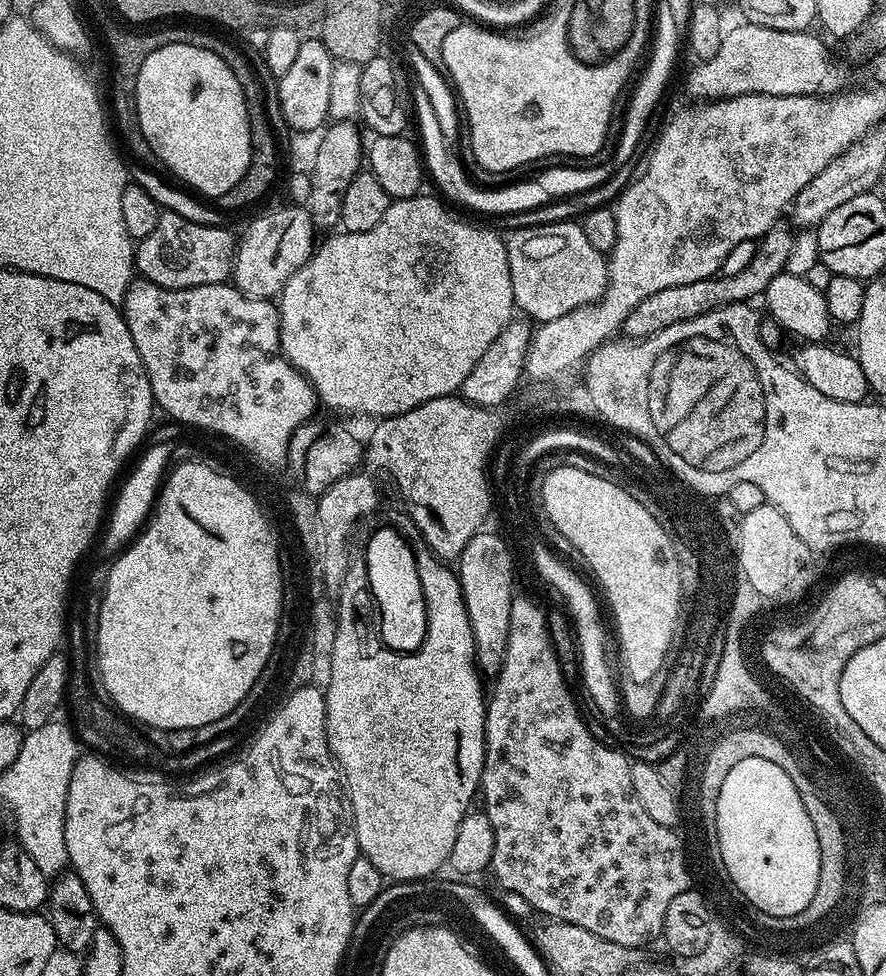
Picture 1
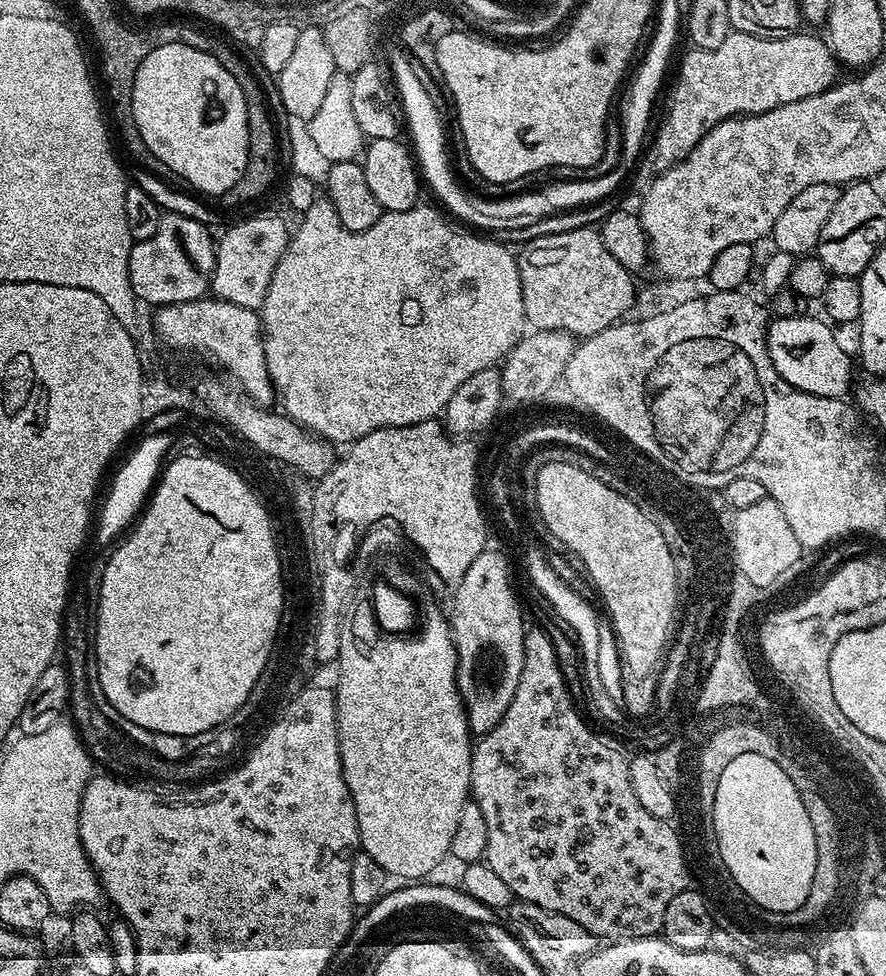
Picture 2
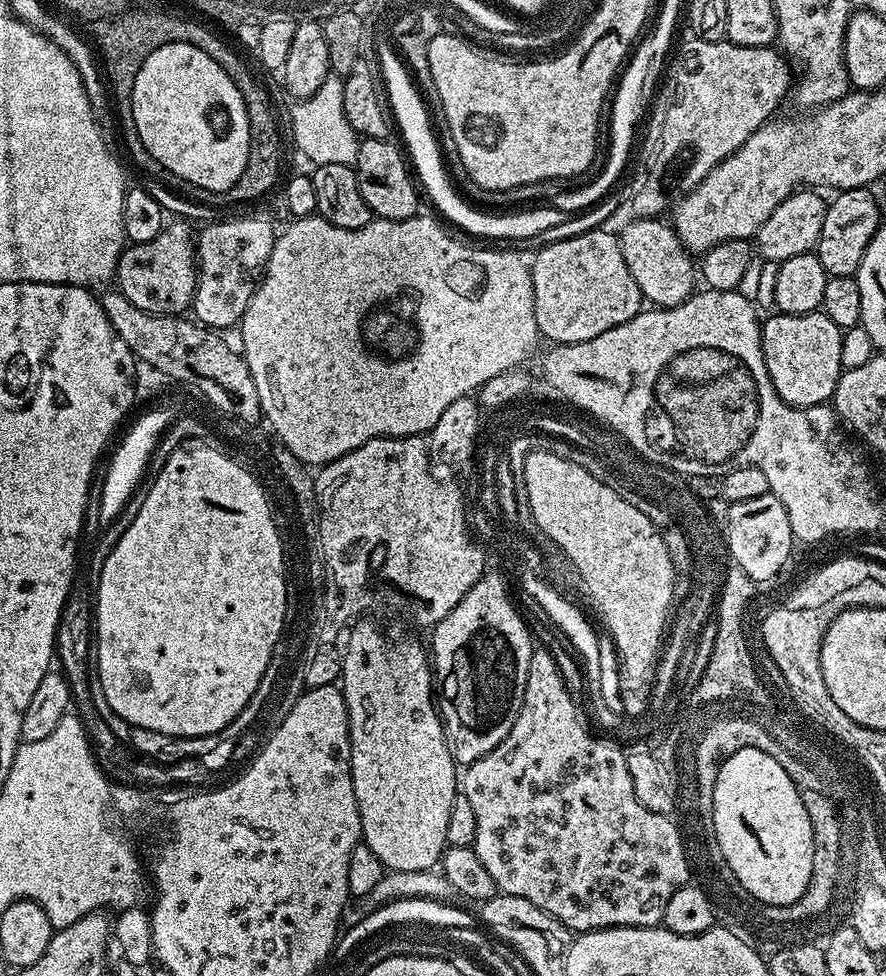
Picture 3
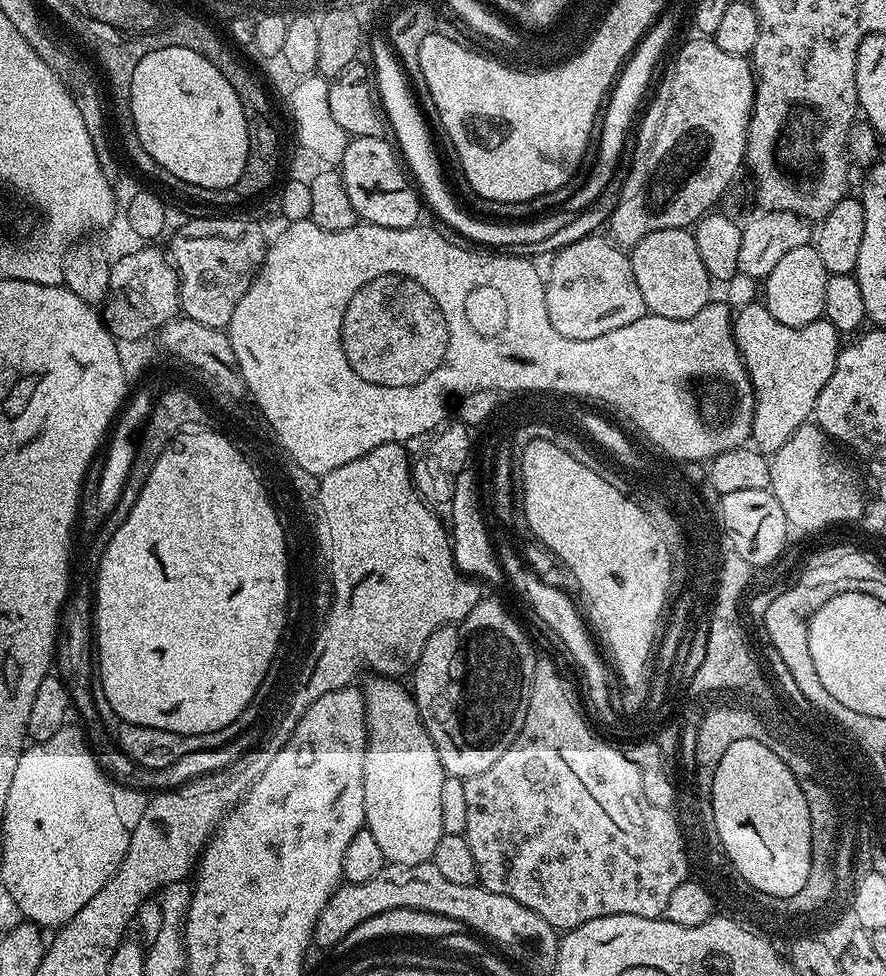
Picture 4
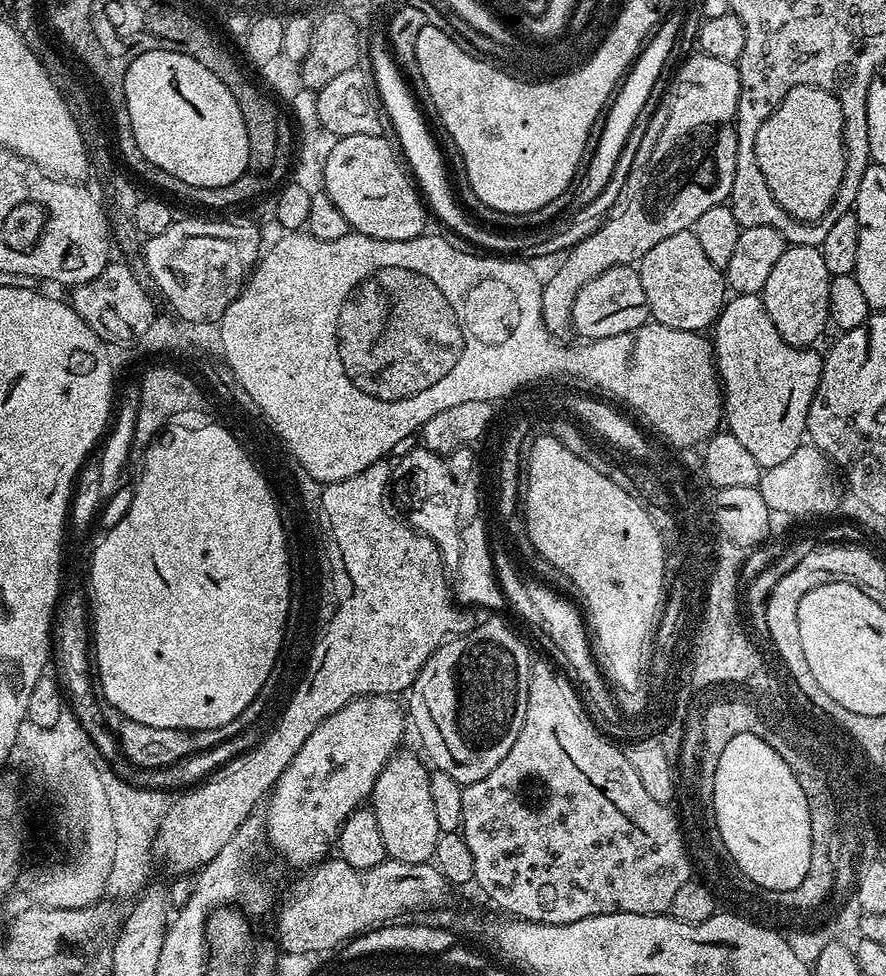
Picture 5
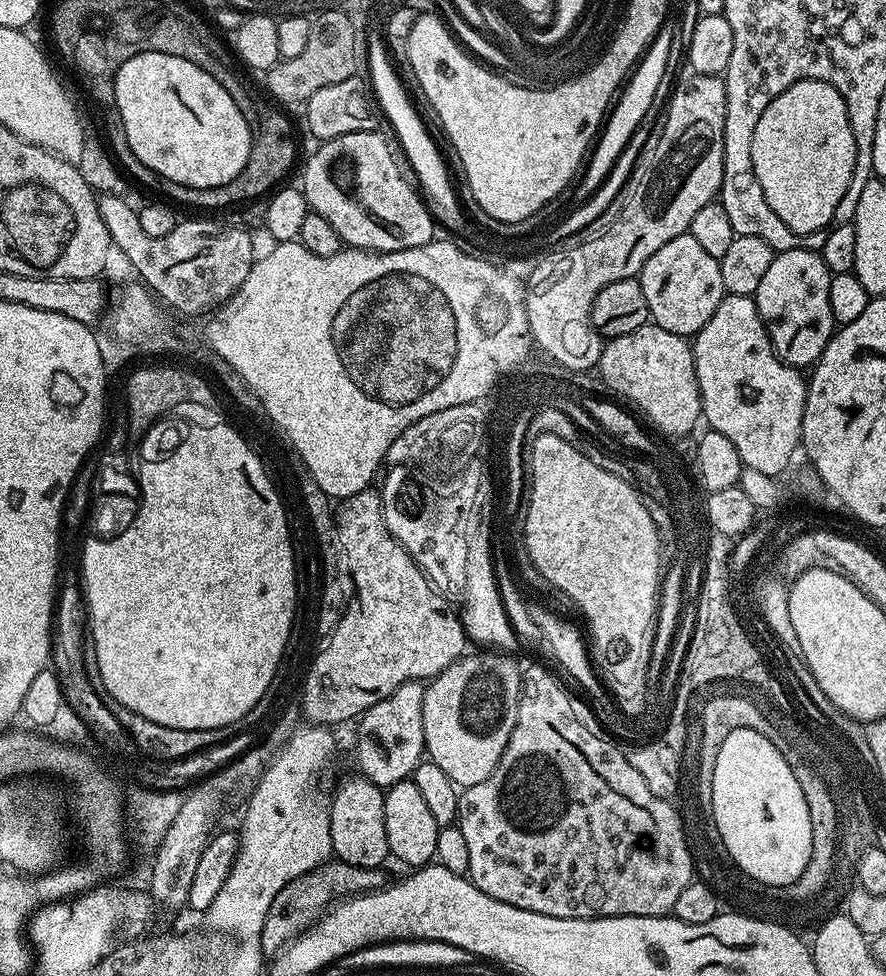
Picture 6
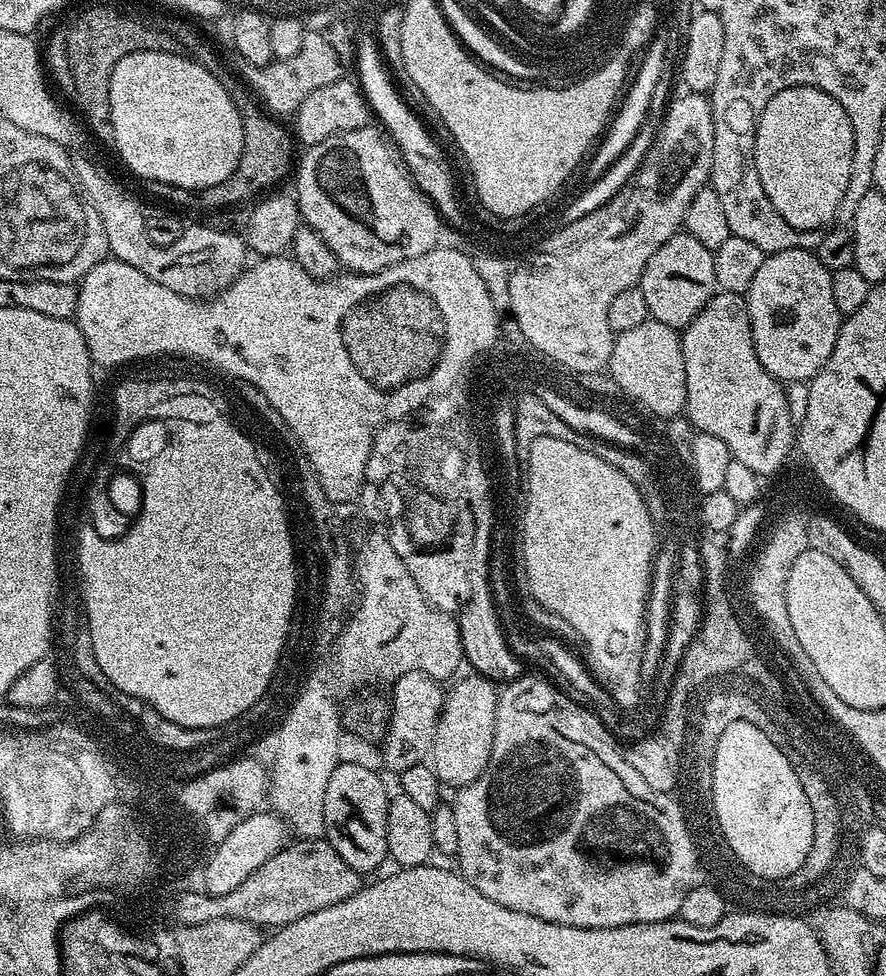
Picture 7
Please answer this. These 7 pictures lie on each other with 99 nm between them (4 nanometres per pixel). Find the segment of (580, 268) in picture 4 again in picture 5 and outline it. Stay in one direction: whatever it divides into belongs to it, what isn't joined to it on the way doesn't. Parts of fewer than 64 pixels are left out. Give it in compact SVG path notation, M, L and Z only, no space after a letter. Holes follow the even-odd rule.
M615 264L610 270L593 276L588 283L584 284L576 295L576 301L572 304L571 327L585 341L601 340L610 338L614 334L626 334L633 332L635 328L641 328L643 324L649 323L650 313L646 302L646 290L642 290L642 278L635 267L627 264Z

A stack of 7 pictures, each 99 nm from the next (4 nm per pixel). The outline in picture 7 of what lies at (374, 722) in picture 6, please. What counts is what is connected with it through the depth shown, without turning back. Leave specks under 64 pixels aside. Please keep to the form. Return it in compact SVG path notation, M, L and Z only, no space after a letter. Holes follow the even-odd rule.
M421 672L402 674L402 678L394 681L391 688L390 719L382 747L385 762L393 768L393 773L399 774L429 759L446 692L441 681Z

